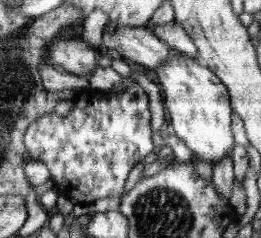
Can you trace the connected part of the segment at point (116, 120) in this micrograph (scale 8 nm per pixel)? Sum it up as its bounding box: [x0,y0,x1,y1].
[23,82,157,205]

